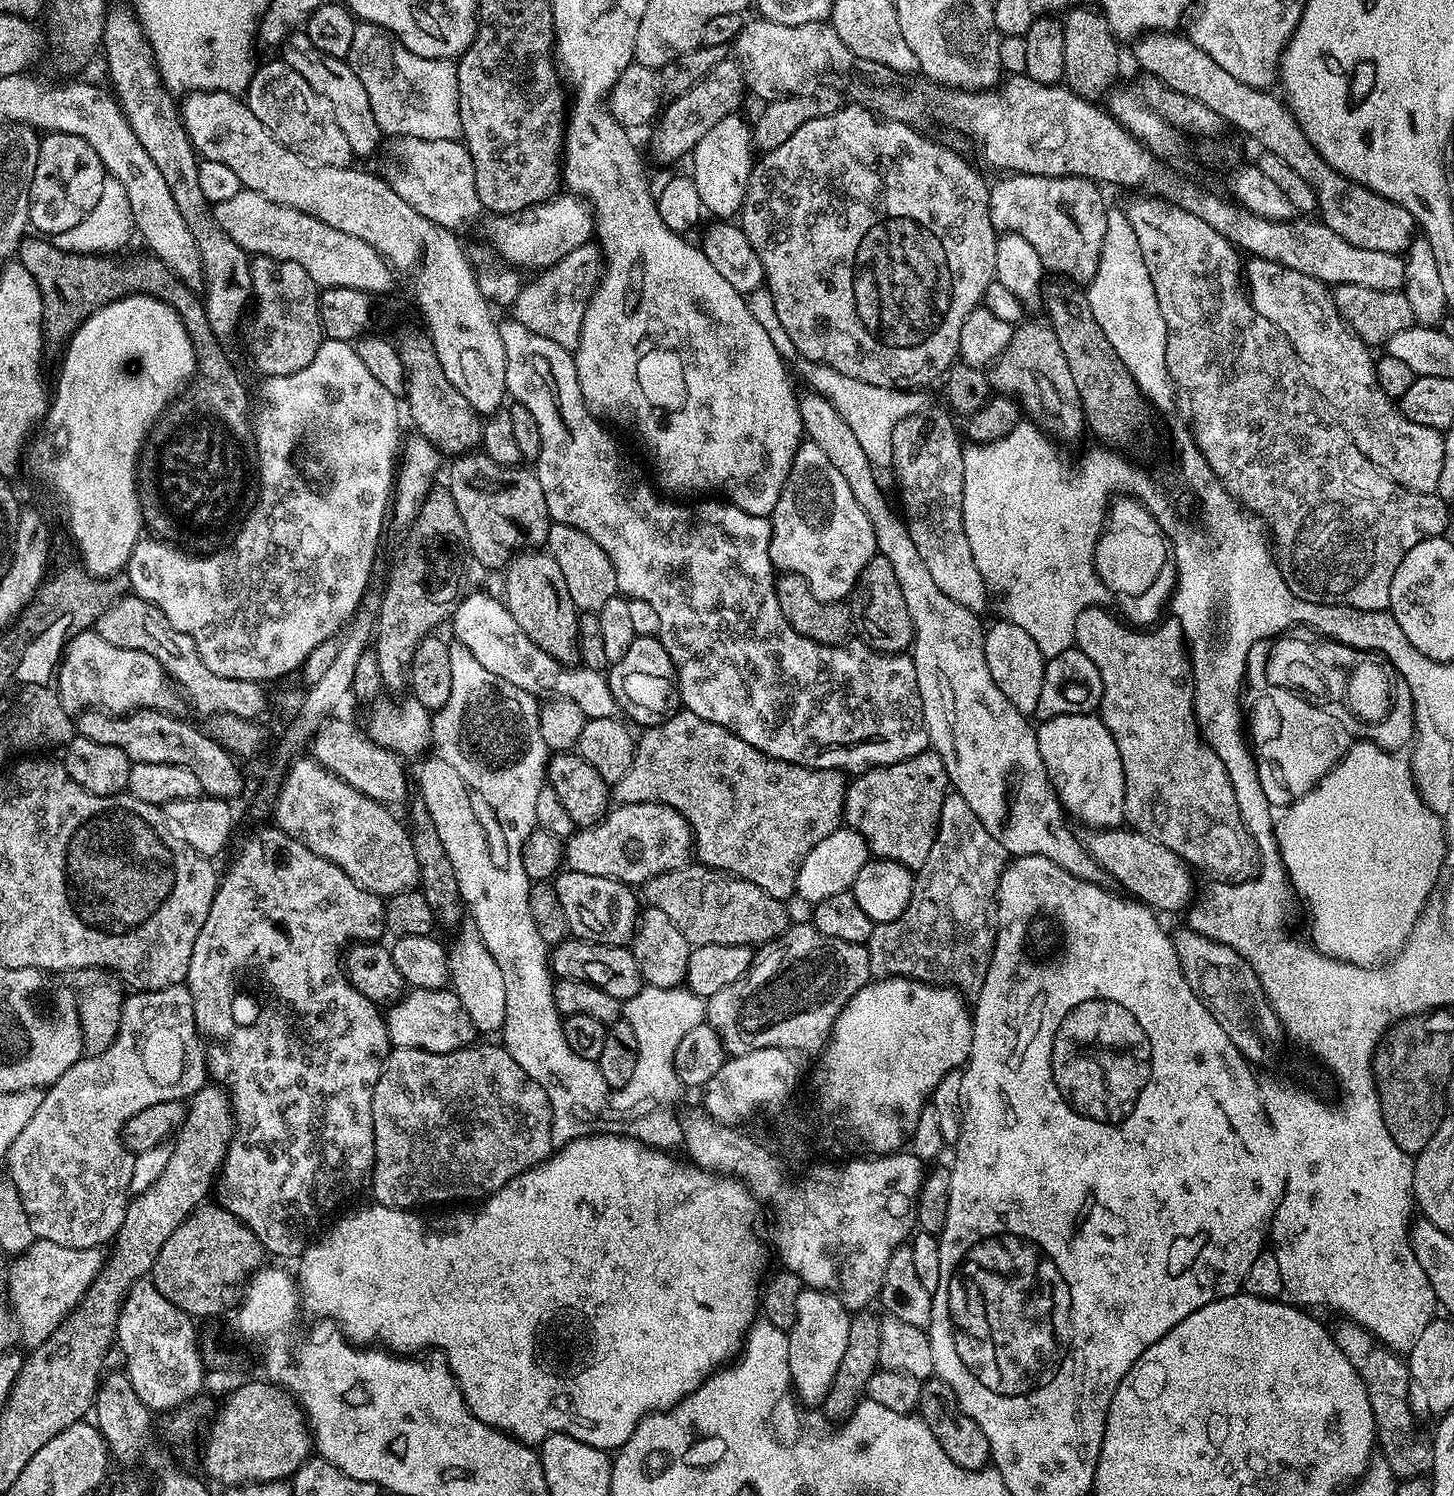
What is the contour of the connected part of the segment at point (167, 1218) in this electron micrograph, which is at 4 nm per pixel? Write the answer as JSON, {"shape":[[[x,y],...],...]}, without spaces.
{"shape":[[[215,1082],[199,1088],[187,1101],[184,1121],[171,1141],[172,1153],[165,1158],[156,1181],[145,1192],[137,1191],[129,1199],[129,1213],[148,1212],[152,1224],[181,1224],[208,1198],[211,1188],[213,1191],[214,1177],[223,1169],[233,1127],[232,1098],[228,1091]]]}

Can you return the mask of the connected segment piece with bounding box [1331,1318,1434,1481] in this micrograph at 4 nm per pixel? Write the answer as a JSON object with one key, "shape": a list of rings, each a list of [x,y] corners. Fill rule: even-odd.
{"shape":[[[1342,1318],[1331,1329],[1334,1342],[1350,1364],[1358,1370],[1370,1396],[1371,1409],[1374,1411],[1378,1446],[1393,1476],[1401,1480],[1427,1475],[1433,1466],[1434,1454],[1431,1437],[1418,1434],[1417,1419],[1409,1406],[1409,1374],[1407,1361],[1391,1348],[1380,1343],[1371,1332],[1358,1323]]]}

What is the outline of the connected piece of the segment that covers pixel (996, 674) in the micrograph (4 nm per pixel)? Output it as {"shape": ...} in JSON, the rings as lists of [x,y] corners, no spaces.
{"shape":[[[1001,618],[997,624],[988,624],[984,634],[984,649],[986,650],[986,666],[990,666],[990,678],[1014,702],[1018,711],[1025,714],[1035,713],[1038,706],[1038,693],[1042,690],[1042,674],[1046,658],[1042,650],[1038,650],[1038,642],[1022,630],[1013,620]]]}

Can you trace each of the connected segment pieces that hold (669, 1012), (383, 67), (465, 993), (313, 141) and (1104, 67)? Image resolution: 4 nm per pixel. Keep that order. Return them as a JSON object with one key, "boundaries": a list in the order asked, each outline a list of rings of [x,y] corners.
{"boundaries":[[[[641,987],[634,998],[626,1001],[626,1012],[638,1034],[638,1066],[634,1074],[621,1088],[609,1088],[606,1078],[602,1078],[600,1065],[594,1060],[583,1060],[570,1050],[564,1032],[556,1032],[556,1048],[511,1048],[508,1053],[522,1070],[534,1082],[546,1090],[552,1107],[552,1139],[557,1145],[563,1146],[572,1140],[583,1136],[594,1136],[597,1132],[613,1132],[615,1136],[631,1136],[641,1144],[661,1150],[676,1150],[680,1148],[684,1137],[684,1126],[681,1117],[676,1117],[676,1047],[694,1026],[705,1023],[706,1000],[703,996],[696,996],[687,987],[679,988],[650,988]]],[[[365,22],[357,23],[354,30],[354,42],[350,42],[350,54],[346,57],[352,69],[358,74],[358,78],[362,78],[362,86],[366,86],[366,94],[370,97],[370,108],[374,110],[374,118],[378,122],[381,133],[388,134],[394,138],[402,136],[413,136],[414,138],[426,138],[427,140],[460,140],[460,131],[462,130],[462,122],[458,114],[458,74],[456,66],[452,60],[439,60],[438,58],[424,58],[418,54],[414,54],[402,46],[395,36],[383,31],[377,24],[368,24]]],[[[461,923],[458,931],[456,941],[448,948],[451,991],[466,1006],[466,1014],[470,1014],[477,1033],[499,1033],[506,1022],[506,981],[502,979],[502,969],[494,962],[494,954],[486,950],[486,942],[482,942],[482,934],[478,934],[475,924]]],[[[276,58],[257,67],[246,93],[246,103],[254,118],[258,118],[278,142],[305,160],[339,168],[353,163],[350,142],[346,142],[346,134],[342,134],[342,126],[338,126],[338,118],[334,118],[330,102],[326,102],[326,98],[322,98],[322,94],[318,94],[318,90],[314,90],[314,86],[310,86],[310,82],[306,82],[306,78],[302,78],[298,70],[292,70],[283,59]]],[[[1095,7],[1067,9],[1063,17],[1064,33],[1066,34],[1066,66],[1064,67],[1063,83],[1075,96],[1100,98],[1113,87],[1116,75],[1120,72],[1120,48],[1117,37],[1113,36],[1103,12]]]]}

